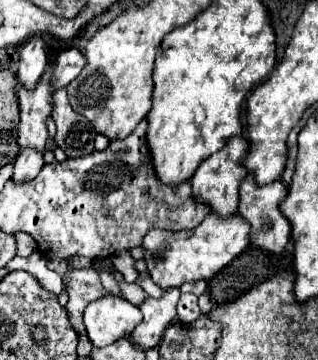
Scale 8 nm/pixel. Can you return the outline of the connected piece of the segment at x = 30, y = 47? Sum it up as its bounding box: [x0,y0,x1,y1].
[16,37,48,91]

